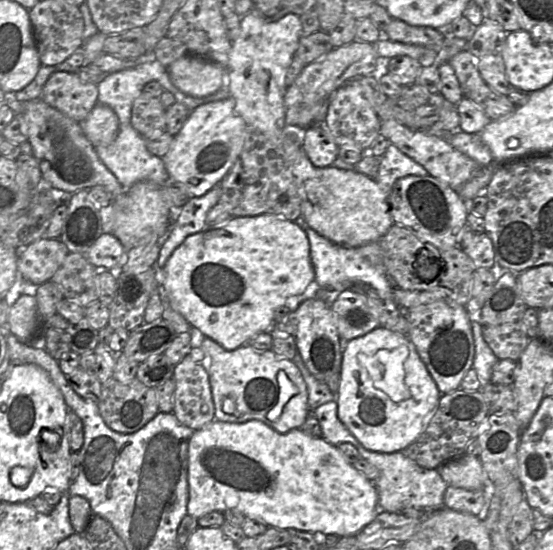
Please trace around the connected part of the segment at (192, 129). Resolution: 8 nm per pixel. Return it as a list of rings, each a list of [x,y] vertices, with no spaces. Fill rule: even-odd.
[[[232,97],[209,102],[192,110],[180,132],[174,136],[169,151],[162,158],[172,183],[189,198],[203,196],[220,185],[243,149],[247,128]]]

